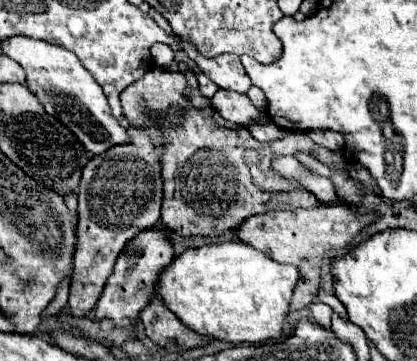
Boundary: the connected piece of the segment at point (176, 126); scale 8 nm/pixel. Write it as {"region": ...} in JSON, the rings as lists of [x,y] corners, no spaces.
{"region":[[[161,67],[149,69],[141,79],[133,81],[125,91],[123,91],[123,107],[125,107],[125,119],[131,127],[147,127],[151,121],[155,121],[163,145],[161,145],[161,179],[163,179],[163,207],[161,207],[161,219],[163,223],[183,235],[183,237],[191,237],[191,235],[221,235],[227,229],[239,227],[245,219],[257,215],[257,213],[267,213],[273,209],[295,209],[295,207],[317,207],[317,199],[311,191],[297,187],[297,189],[289,189],[289,191],[281,191],[281,193],[269,193],[269,191],[257,191],[249,167],[243,163],[243,151],[249,147],[255,147],[261,151],[261,163],[259,167],[263,167],[265,171],[271,171],[271,161],[275,157],[283,157],[283,155],[297,155],[297,153],[307,153],[307,155],[315,155],[317,159],[321,159],[321,163],[329,165],[329,167],[343,167],[347,161],[343,157],[343,153],[333,153],[327,151],[327,147],[317,145],[305,131],[295,131],[289,133],[285,139],[279,141],[267,141],[267,143],[259,143],[247,127],[237,125],[237,123],[229,123],[229,127],[225,125],[225,119],[219,115],[219,111],[209,105],[203,109],[193,107],[193,103],[189,103],[189,95],[187,95],[187,79],[185,75],[181,75],[179,71],[163,71]]]}

